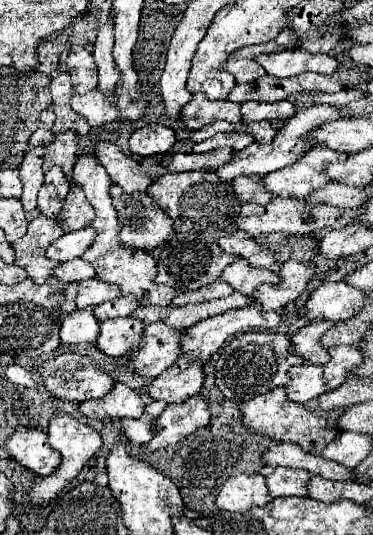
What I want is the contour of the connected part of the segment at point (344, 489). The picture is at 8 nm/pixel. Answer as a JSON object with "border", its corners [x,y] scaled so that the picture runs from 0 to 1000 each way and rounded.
{"border":[[[839,888],[823,903],[823,918],[834,933],[887,940],[903,933],[941,933],[957,940],[957,903],[952,899],[882,899]]]}

